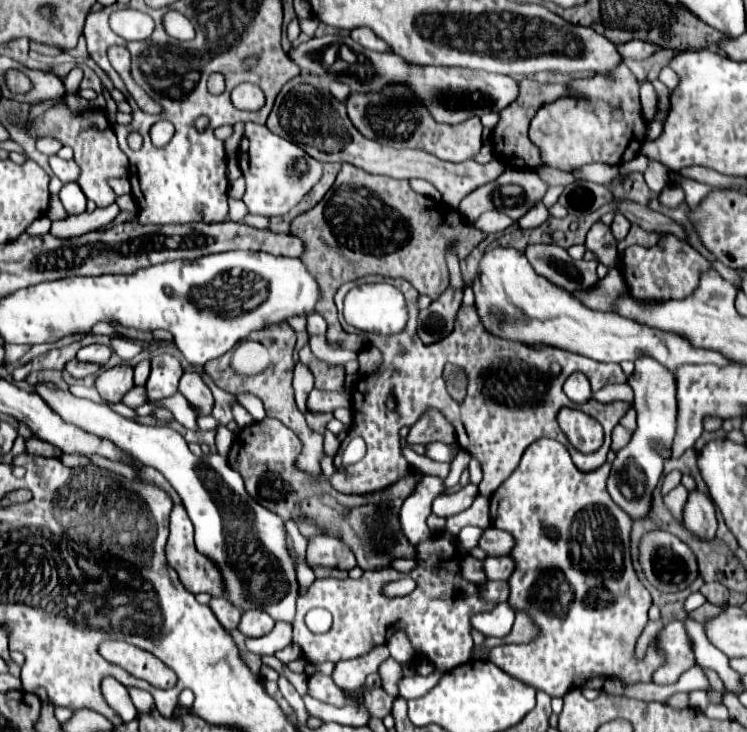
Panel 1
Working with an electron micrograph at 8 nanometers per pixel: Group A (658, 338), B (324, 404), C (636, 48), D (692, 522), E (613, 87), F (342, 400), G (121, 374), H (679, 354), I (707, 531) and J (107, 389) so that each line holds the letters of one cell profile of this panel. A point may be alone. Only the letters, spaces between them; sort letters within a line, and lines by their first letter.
A H
B F
C
D I
E
G J

